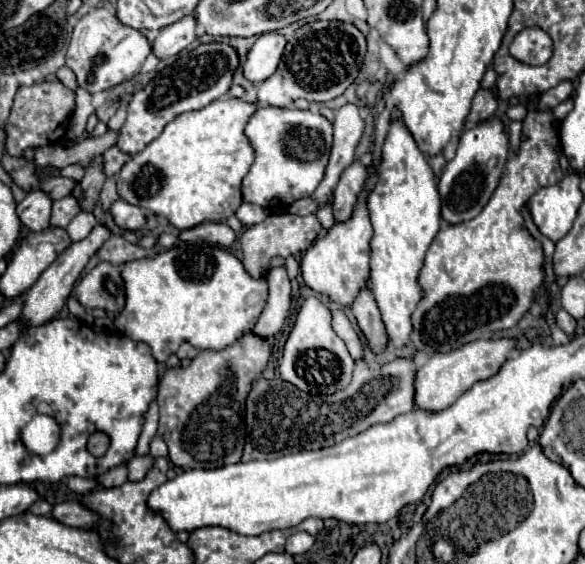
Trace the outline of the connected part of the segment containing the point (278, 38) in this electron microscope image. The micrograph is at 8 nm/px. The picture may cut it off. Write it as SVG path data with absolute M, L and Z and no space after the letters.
M276 31L260 35L246 57L244 75L252 83L262 83L264 79L268 79L274 73L274 69L278 67L280 57L284 53L284 47L286 47L284 35L280 35Z

